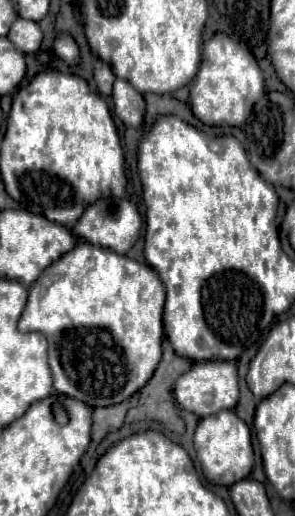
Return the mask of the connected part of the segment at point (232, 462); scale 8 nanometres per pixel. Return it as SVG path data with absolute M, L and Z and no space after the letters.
M220 411L220 413L200 419L193 442L194 449L196 449L195 461L202 467L204 477L212 481L214 485L230 487L236 481L250 477L252 465L254 465L250 429L234 411Z

